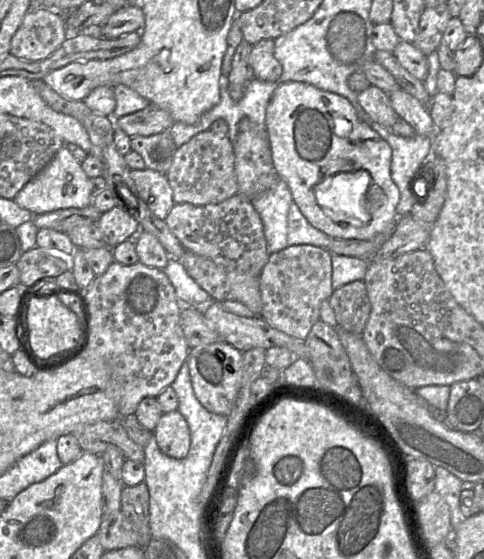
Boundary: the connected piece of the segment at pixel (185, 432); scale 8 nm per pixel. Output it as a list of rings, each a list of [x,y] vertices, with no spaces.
[[[178,410],[164,413],[153,433],[164,454],[174,459],[187,456],[191,446],[191,433],[185,418]]]

